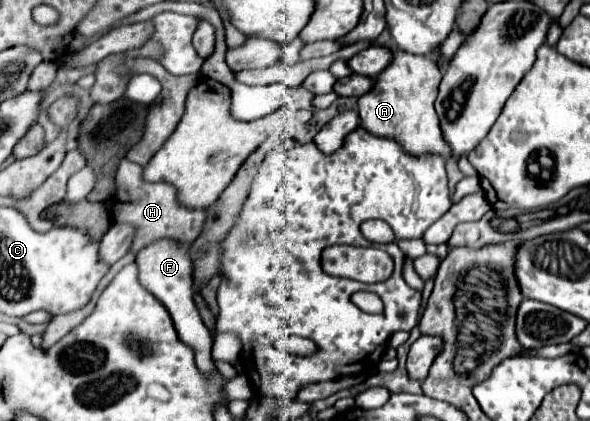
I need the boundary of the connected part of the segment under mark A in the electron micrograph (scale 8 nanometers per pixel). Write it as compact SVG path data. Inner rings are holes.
M395 49L393 63L377 75L377 85L363 97L359 97L359 127L365 131L397 141L407 155L439 155L447 159L451 147L443 139L439 117L435 113L435 99L441 83L441 71L427 55L407 55Z

